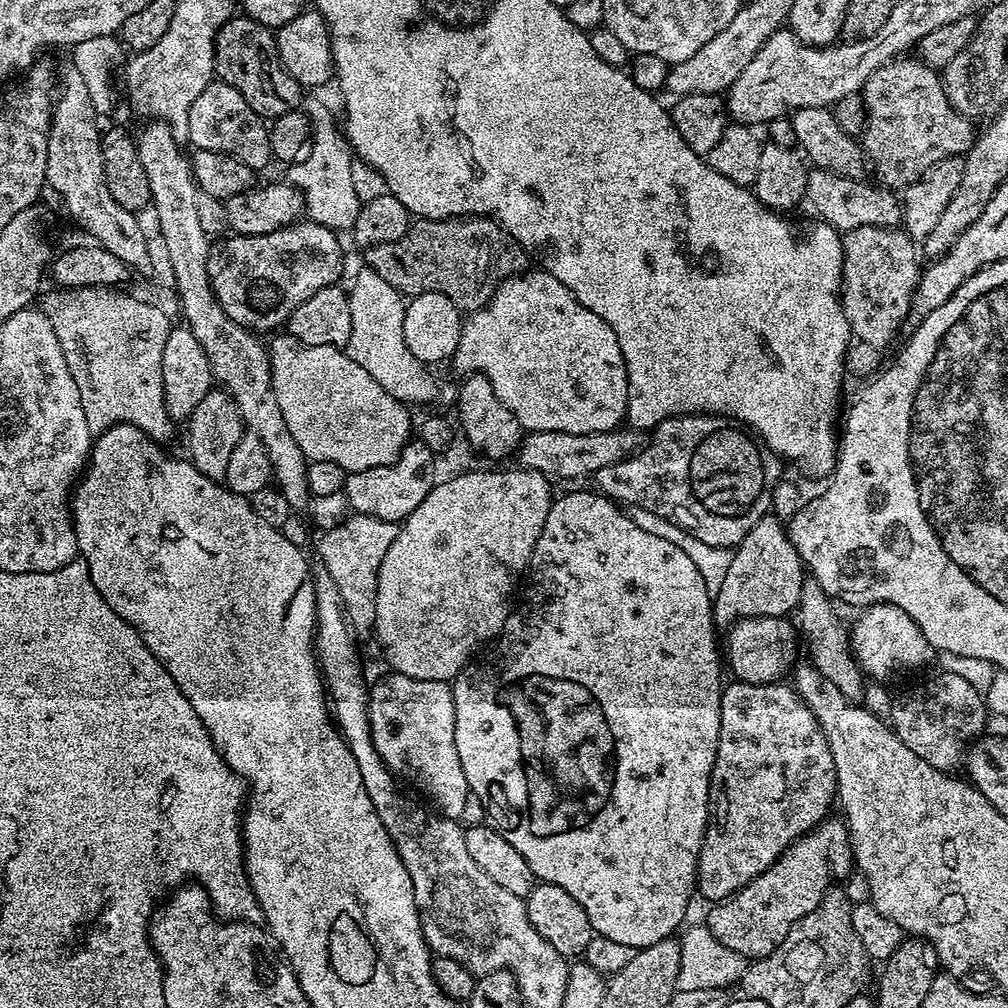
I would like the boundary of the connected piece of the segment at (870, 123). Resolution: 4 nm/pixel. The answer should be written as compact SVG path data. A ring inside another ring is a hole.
M897 58L883 68L874 70L862 89L863 109L866 113L862 131L864 155L871 163L872 160L876 163L875 179L889 190L903 190L909 184L927 177L936 165L963 157L977 138L977 133L972 132L973 121L961 116L954 110L954 106L950 106L941 73L919 58L908 59Z

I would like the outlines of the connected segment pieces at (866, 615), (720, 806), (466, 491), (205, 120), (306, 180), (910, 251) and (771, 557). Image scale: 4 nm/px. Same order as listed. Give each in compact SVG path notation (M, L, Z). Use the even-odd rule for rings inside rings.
M893 604L867 605L853 628L850 628L850 647L857 664L867 677L878 682L904 672L922 667L933 655L934 650L926 636L904 610Z
M732 682L720 693L720 733L718 734L718 754L712 771L712 781L708 791L708 828L704 832L704 841L700 847L700 857L696 867L696 888L708 899L708 902L719 902L733 896L742 886L749 884L758 874L774 863L778 857L783 856L784 851L794 841L812 831L829 815L828 807L837 799L836 789L836 767L834 758L830 754L830 746L820 729L820 723L814 718L814 714L806 707L795 687L787 683L777 682L775 684L741 684Z
M515 466L509 472L468 472L465 476L452 476L449 480L441 479L422 498L418 510L410 514L399 525L394 542L390 542L390 550L386 550L386 558L382 558L382 566L378 570L378 594L376 595L376 626L374 636L380 639L380 648L388 659L389 669L400 672L410 678L419 680L455 680L456 675L473 659L472 651L484 643L495 641L504 631L504 623L510 618L508 612L508 595L520 576L520 571L529 567L532 551L538 542L538 534L542 534L542 526L546 522L546 514L552 509L554 499L553 485L549 477L541 472L529 472L523 466Z
M213 82L202 90L202 94L198 94L198 98L194 98L194 106L190 106L186 140L192 143L193 149L221 152L241 160L248 168L259 170L272 160L268 130L269 125L261 116L254 114L254 110L250 110L246 98L242 98L234 86Z
M330 82L307 89L302 110L312 123L311 152L306 161L291 164L285 169L285 181L299 189L309 219L335 232L347 231L357 218L360 203L350 175L354 156L340 129L343 100L339 89Z
M874 226L856 227L843 233L843 278L841 280L841 304L846 314L851 335L878 349L885 349L886 344L896 332L905 325L909 310L912 308L913 295L922 271L918 264L920 254L911 236L900 228L882 228Z
M774 515L763 516L742 538L742 542L737 544L730 562L730 570L726 570L726 579L722 581L722 586L714 594L712 601L712 618L715 627L720 630L727 630L739 620L754 618L755 616L783 616L789 615L788 611L795 609L800 603L802 586L806 579L806 569L804 563L800 561L798 550L790 542L787 527Z

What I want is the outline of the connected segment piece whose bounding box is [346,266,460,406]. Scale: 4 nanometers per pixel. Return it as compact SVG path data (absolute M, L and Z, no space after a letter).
M367 266L361 267L356 281L352 284L352 293L348 296L348 344L346 351L386 394L404 404L448 404L455 405L459 387L443 388L430 373L426 364L411 354L407 339L403 337L403 316L406 305L390 282L371 272Z

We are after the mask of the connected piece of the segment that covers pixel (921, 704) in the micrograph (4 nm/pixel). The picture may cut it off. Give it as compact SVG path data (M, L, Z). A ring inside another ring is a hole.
M944 672L893 699L890 727L918 758L930 762L939 772L951 773L956 770L952 768L961 767L966 749L985 731L987 720L990 713L981 689L979 692L956 672Z

